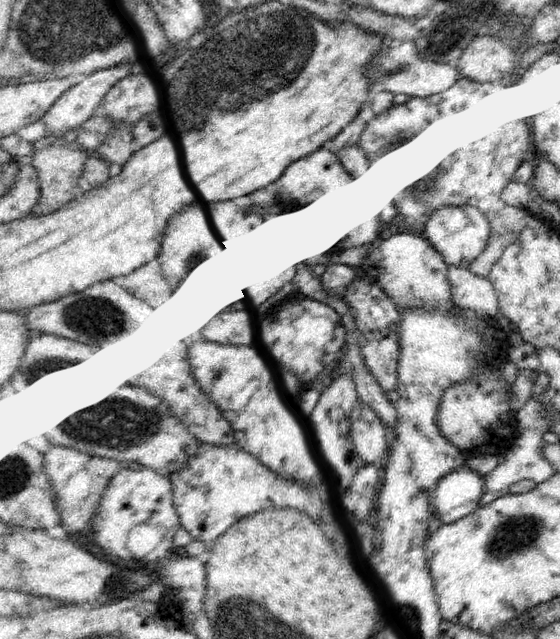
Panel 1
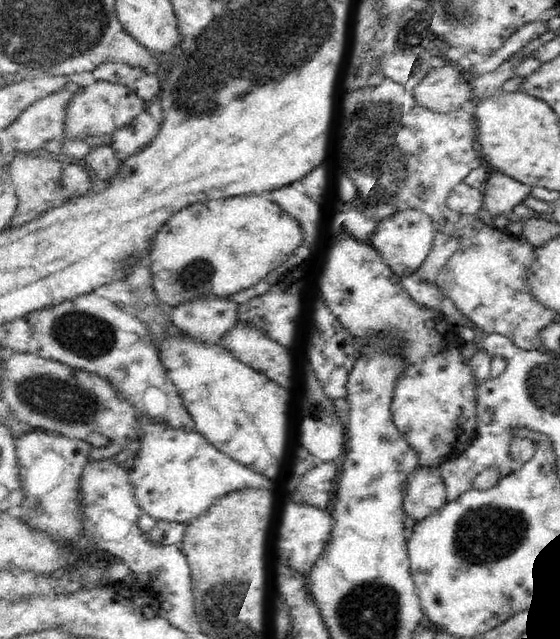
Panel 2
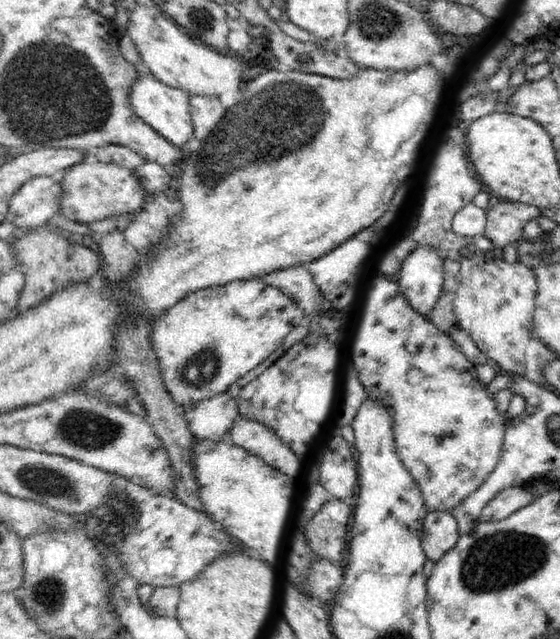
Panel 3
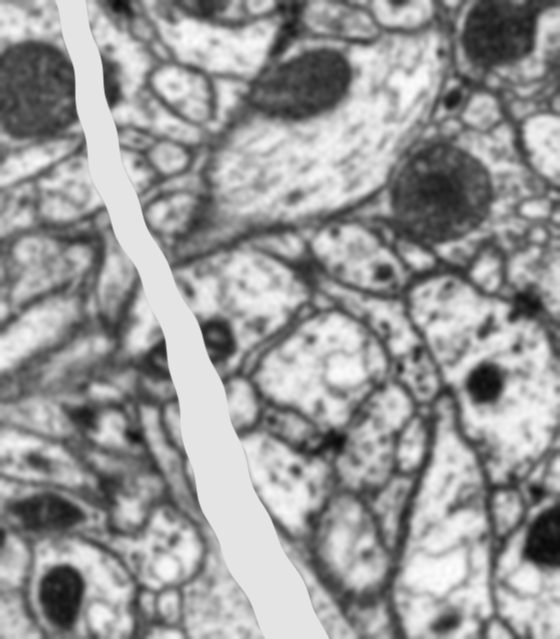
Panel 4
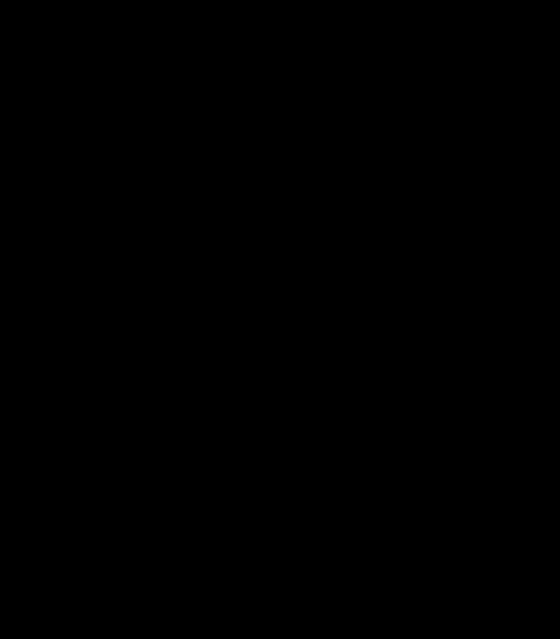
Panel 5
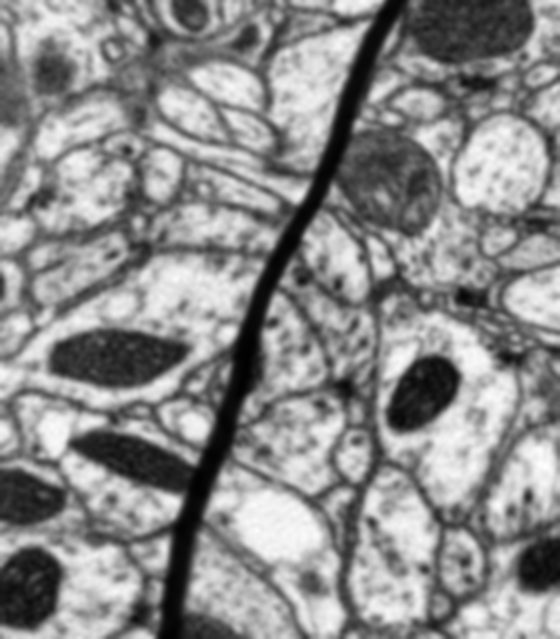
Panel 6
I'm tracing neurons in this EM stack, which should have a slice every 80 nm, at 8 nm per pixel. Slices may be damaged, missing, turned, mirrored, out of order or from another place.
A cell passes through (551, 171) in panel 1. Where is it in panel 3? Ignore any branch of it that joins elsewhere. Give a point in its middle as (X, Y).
(504, 220)

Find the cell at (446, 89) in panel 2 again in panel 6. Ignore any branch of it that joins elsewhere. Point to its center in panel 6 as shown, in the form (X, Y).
(422, 102)

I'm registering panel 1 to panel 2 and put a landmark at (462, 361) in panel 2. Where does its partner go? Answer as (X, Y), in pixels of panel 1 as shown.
(512, 370)

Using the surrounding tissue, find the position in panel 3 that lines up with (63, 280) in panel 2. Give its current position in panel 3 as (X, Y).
(67, 373)

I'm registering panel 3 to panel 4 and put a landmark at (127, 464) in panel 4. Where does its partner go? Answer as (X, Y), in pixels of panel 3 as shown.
(133, 470)

